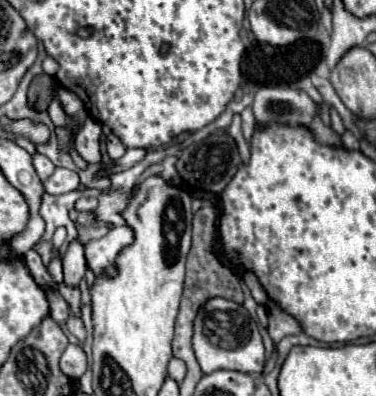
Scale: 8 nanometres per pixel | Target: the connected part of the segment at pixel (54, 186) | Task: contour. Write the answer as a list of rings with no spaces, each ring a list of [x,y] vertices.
[[[56,168],[54,174],[42,182],[46,194],[66,194],[76,190],[78,184],[80,184],[78,174],[66,168]]]

